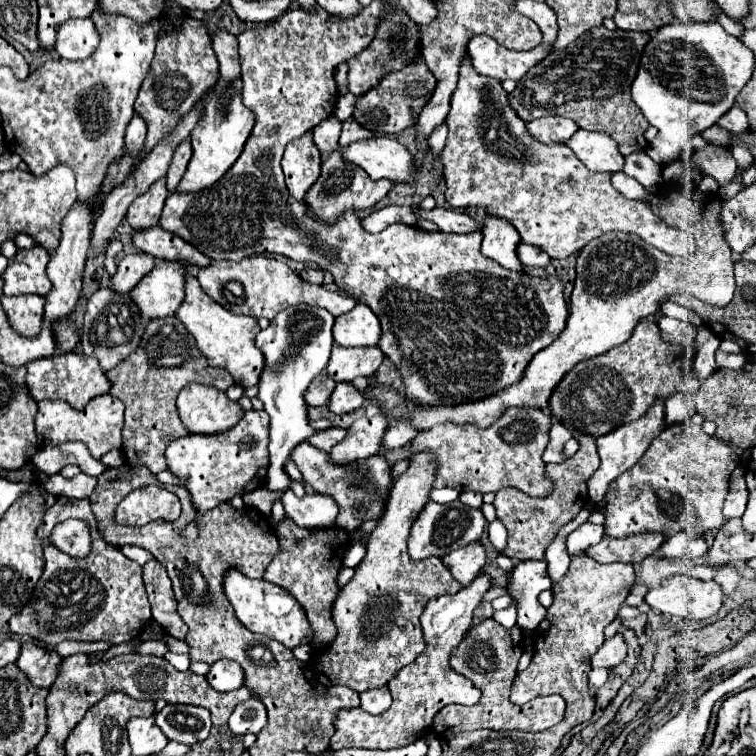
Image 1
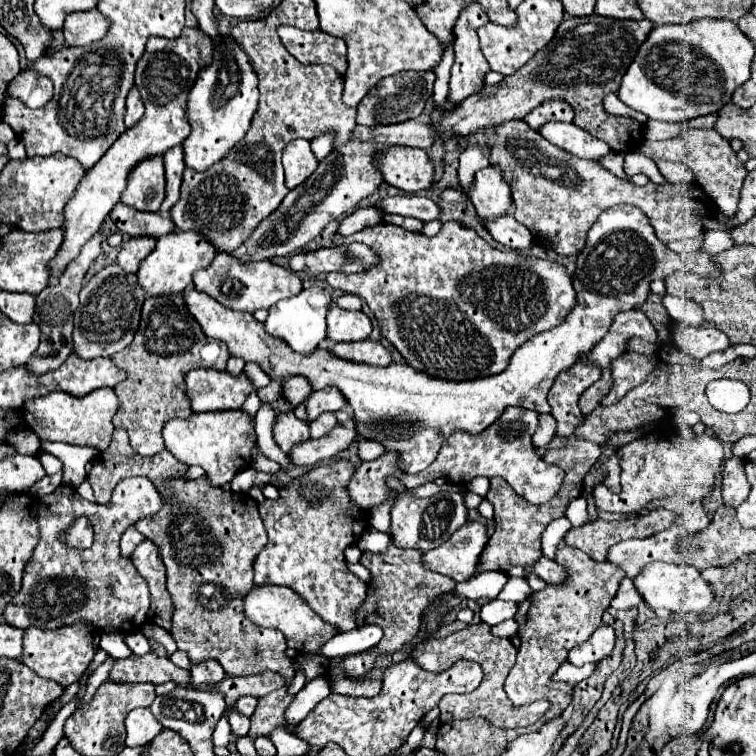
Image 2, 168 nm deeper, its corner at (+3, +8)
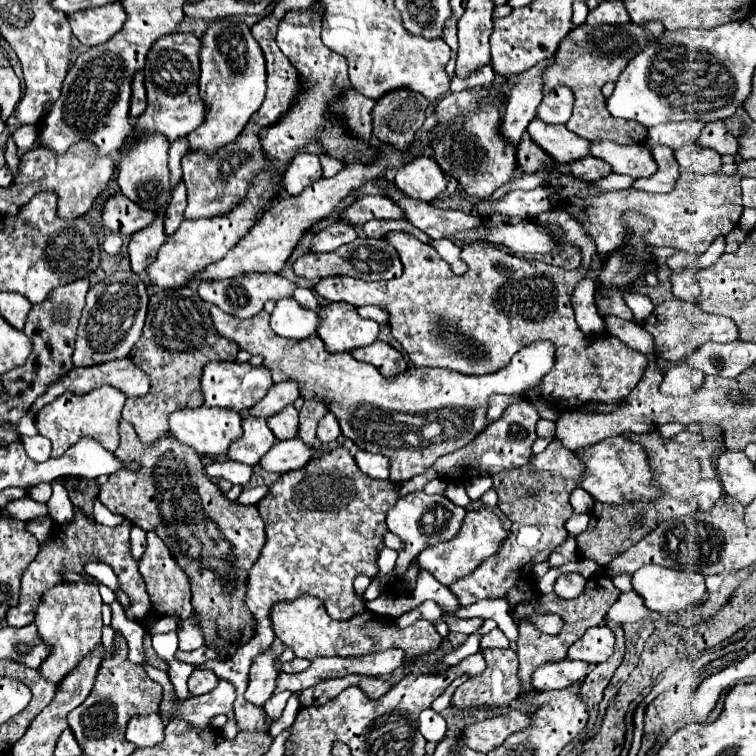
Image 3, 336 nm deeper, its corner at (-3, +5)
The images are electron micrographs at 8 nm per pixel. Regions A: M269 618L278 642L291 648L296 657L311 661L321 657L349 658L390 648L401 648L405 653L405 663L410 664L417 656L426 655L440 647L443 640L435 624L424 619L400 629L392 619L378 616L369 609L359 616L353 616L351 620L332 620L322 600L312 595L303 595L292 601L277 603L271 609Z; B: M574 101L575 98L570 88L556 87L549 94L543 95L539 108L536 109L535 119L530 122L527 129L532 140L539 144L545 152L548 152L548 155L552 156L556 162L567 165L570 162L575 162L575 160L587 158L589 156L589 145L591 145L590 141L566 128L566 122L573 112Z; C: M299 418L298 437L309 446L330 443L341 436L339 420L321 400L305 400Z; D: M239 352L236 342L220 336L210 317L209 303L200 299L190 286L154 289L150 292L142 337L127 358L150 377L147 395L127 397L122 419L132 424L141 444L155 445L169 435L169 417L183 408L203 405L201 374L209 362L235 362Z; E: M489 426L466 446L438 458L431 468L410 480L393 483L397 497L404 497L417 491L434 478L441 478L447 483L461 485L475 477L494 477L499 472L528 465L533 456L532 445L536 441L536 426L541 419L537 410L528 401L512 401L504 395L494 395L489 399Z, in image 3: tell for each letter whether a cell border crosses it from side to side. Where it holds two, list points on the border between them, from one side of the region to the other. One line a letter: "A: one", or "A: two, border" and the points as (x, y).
A: one
B: two, border (535, 119), (542, 119), (547, 123), (565, 125)
C: two, border (328, 411), (319, 420), (316, 427), (316, 440), (318, 443)
D: one
E: two, border (513, 402), (503, 410), (497, 419), (490, 422)

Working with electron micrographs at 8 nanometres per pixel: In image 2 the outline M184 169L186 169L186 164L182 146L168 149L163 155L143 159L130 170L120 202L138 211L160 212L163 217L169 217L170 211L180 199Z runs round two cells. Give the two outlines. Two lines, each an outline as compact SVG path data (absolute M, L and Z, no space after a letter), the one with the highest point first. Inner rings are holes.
M182 146L168 149L163 154L163 162L165 167L165 198L159 212L163 217L169 217L170 211L180 199L183 173L186 169Z
M154 155L138 162L130 170L120 202L138 211L159 212L165 198L163 155Z

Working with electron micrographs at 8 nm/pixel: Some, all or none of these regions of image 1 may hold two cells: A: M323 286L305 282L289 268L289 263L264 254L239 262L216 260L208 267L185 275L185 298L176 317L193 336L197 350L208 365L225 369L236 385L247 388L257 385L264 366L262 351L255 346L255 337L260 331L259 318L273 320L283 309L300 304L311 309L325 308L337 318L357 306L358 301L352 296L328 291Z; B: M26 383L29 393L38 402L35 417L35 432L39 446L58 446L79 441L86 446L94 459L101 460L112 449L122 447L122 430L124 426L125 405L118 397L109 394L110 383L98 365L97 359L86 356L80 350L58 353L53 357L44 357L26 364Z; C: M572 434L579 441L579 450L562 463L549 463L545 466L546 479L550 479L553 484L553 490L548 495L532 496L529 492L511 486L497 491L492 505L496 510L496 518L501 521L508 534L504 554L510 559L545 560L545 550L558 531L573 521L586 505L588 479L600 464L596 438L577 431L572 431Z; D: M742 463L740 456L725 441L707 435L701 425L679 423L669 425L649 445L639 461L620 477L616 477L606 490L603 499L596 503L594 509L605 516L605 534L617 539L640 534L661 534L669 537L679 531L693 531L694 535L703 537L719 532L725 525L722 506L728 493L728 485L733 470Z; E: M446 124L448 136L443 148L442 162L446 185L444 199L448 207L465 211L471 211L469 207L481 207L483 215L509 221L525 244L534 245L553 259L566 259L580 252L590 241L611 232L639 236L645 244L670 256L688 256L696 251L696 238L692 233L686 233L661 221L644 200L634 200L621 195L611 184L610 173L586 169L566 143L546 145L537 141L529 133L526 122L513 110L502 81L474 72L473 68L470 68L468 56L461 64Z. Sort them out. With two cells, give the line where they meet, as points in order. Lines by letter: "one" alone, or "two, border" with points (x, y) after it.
A: two, border (195, 273), (195, 278), (200, 287), (215, 301), (234, 314), (249, 315), (257, 319)
B: two, border (108, 394), (98, 394), (81, 410), (73, 408), (65, 400), (43, 399), (38, 402)
C: one
D: one
E: one

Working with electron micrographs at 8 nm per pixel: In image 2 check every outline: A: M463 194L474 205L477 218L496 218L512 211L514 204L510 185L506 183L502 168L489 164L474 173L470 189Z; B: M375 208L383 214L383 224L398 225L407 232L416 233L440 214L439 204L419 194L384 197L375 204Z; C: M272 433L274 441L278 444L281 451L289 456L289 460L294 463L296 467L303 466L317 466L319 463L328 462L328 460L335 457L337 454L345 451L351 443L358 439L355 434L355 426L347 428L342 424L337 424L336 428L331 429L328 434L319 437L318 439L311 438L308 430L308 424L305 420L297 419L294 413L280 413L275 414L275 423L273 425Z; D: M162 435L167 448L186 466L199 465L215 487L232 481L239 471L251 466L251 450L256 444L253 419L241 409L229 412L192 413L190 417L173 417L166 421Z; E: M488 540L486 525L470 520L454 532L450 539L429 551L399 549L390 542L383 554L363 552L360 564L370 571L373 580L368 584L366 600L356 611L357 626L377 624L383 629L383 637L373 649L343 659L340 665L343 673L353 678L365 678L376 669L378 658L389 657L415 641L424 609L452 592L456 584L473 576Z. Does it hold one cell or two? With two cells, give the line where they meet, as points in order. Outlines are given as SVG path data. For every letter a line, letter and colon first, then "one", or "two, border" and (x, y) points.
A: one
B: two, border (383, 214), (402, 214), (418, 218), (424, 223)
C: two, border (310, 438), (300, 440), (289, 451), (289, 454)
D: one
E: two, border (423, 552), (420, 562), (425, 568), (448, 576), (456, 583)

